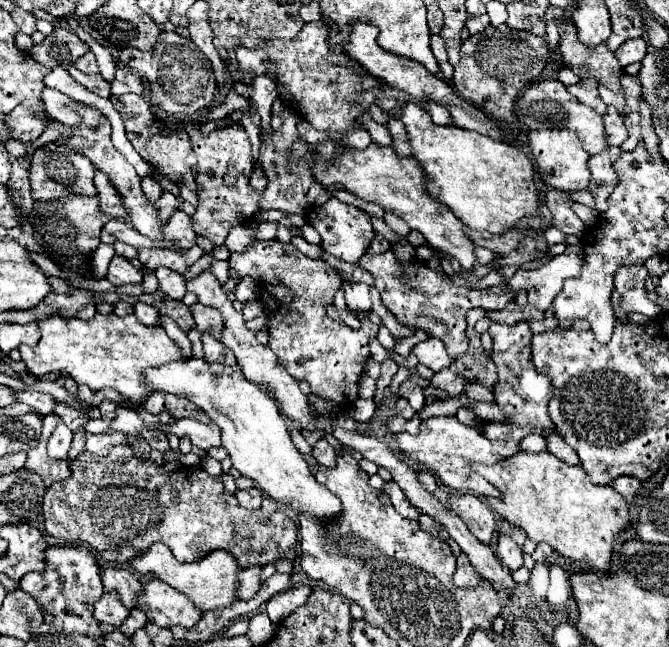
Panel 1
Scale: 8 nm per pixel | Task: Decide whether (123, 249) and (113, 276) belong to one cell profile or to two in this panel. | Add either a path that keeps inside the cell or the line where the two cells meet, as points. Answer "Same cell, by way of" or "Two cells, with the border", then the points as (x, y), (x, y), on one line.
Two cells, with the border (115, 255), (124, 256), (124, 258), (128, 259), (138, 270), (142, 269)

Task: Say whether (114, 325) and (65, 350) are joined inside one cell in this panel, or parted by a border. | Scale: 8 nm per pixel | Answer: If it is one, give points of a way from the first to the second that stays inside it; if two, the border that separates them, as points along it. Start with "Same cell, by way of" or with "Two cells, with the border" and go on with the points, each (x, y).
Same cell, by way of (92, 331), (75, 350)

